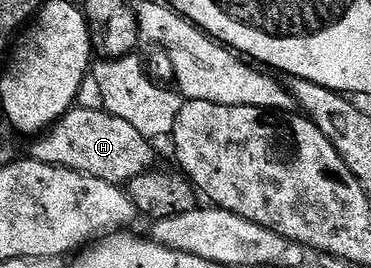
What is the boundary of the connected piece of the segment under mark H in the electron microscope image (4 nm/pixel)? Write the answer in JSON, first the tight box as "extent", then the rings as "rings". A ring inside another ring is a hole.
{"extent":[31,107,157,187],"rings":[[[73,107],[31,143],[31,160],[85,173],[94,179],[106,179],[106,183],[121,187],[157,164],[156,153],[152,150],[153,142],[144,138],[133,125],[118,119],[117,115],[108,113],[104,108]]]}

